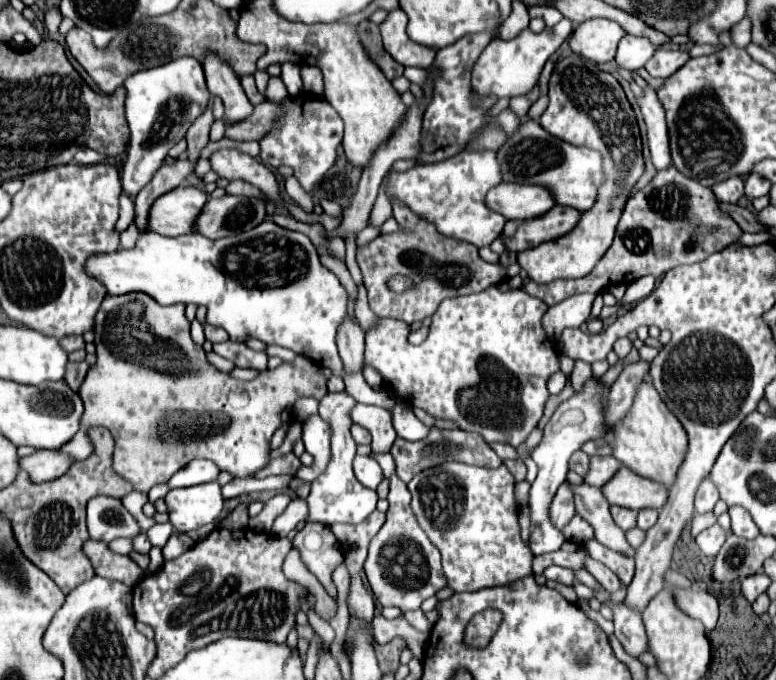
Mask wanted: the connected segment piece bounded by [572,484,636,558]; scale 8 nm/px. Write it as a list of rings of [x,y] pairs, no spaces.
[[[582,484],[572,486],[572,492],[576,496],[576,512],[594,528],[594,538],[600,540],[600,544],[612,548],[614,552],[634,558],[636,550],[628,544],[624,532],[614,524],[610,516],[610,504],[600,488]]]

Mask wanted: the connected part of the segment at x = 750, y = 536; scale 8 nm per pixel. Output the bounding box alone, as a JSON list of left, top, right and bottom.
[728,508,760,540]

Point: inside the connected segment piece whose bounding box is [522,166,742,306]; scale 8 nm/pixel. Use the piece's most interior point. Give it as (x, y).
(673, 221)

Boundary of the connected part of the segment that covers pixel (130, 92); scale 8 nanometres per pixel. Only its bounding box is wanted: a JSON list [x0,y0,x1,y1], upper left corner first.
[122,56,210,198]

